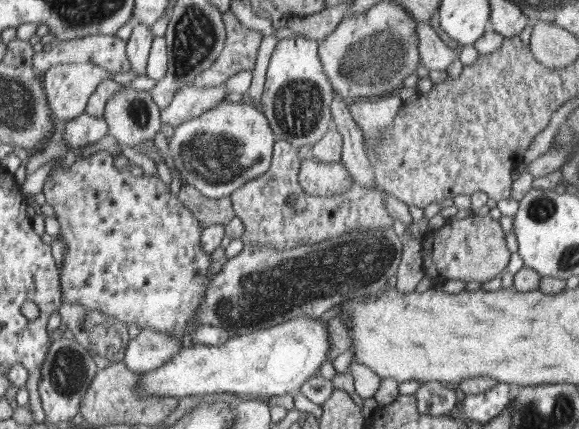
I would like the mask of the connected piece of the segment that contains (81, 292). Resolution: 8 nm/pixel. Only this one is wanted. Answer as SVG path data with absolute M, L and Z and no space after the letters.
M101 150L86 158L77 157L69 168L62 167L62 163L55 165L45 179L42 192L46 197L46 203L55 210L54 216L58 219L61 228L60 235L65 240L67 252L61 267L61 286L63 286L65 302L75 302L75 304L81 304L89 310L99 310L105 315L109 315L109 319L110 317L116 317L127 326L136 323L141 329L151 328L151 330L169 332L169 334L173 332L175 336L184 340L184 346L189 345L193 330L201 325L201 323L193 321L195 310L197 310L197 306L201 306L205 290L209 289L209 282L215 274L211 273L209 269L213 262L211 253L205 253L200 242L203 227L200 226L193 213L181 203L177 195L171 193L169 184L165 183L157 173L151 176L144 174L133 176L127 168L117 169L114 165L114 156L105 150Z

